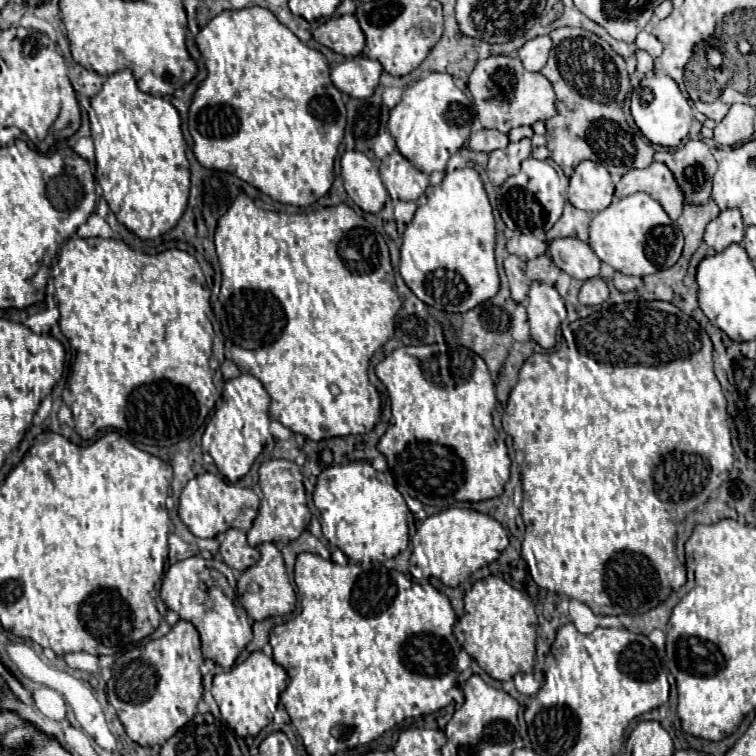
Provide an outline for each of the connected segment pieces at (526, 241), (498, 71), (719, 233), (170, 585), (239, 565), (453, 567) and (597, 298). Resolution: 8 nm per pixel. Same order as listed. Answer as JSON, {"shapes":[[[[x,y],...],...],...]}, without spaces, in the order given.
{"shapes":[[[[514,234],[508,240],[506,248],[508,248],[510,254],[516,254],[518,258],[522,258],[526,262],[526,260],[532,260],[532,258],[536,258],[540,254],[546,254],[548,242],[538,240],[534,236],[526,236],[526,234]]],[[[490,56],[480,60],[470,74],[468,90],[472,92],[476,116],[484,128],[508,134],[518,126],[532,126],[538,120],[556,116],[556,96],[552,84],[540,72],[524,70],[522,62],[512,56]]],[[[736,208],[720,212],[720,216],[712,220],[704,232],[704,242],[716,252],[722,252],[730,244],[742,242],[742,238],[744,238],[744,224],[740,210]]],[[[192,556],[172,564],[164,574],[160,598],[182,620],[194,624],[194,628],[200,634],[204,658],[210,658],[224,668],[234,666],[238,654],[253,638],[248,614],[236,598],[236,592],[232,590],[224,574],[220,574],[218,570],[210,570],[206,566],[206,560],[202,556]]],[[[234,528],[224,532],[224,540],[220,544],[220,554],[230,568],[240,570],[240,572],[254,566],[260,558],[260,552],[246,542],[246,532],[234,530]]],[[[448,508],[434,516],[428,516],[426,522],[418,526],[418,538],[430,560],[432,576],[438,578],[444,586],[452,588],[464,582],[472,572],[494,562],[508,546],[508,534],[500,522],[496,522],[488,514],[464,508]]],[[[590,278],[582,284],[578,300],[584,306],[596,306],[596,304],[602,304],[608,298],[608,294],[610,294],[608,284],[602,278]]]]}

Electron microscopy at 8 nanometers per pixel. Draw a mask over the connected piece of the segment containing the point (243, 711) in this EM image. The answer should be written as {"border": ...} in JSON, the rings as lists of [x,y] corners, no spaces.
{"border":[[[252,652],[242,664],[236,664],[230,672],[222,672],[214,676],[212,696],[220,708],[222,718],[234,728],[234,732],[242,738],[256,736],[262,728],[272,722],[277,710],[280,694],[288,683],[288,675],[282,666],[278,666],[264,652]]]}

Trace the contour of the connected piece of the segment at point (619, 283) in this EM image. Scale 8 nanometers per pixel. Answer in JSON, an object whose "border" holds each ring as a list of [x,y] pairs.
{"border":[[[616,272],[614,274],[614,286],[620,292],[630,292],[630,290],[638,290],[642,286],[642,278],[634,278],[634,276],[626,276]]]}

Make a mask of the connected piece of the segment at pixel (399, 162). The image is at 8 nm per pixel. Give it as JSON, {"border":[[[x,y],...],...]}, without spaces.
{"border":[[[398,150],[380,164],[380,178],[392,198],[418,200],[428,188],[428,174],[412,166]]]}

